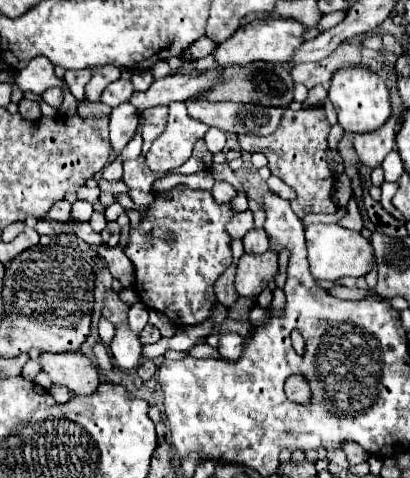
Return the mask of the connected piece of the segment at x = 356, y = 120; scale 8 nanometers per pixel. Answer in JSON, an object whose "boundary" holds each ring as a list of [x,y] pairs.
{"boundary":[[[344,67],[336,71],[332,85],[328,89],[328,99],[332,101],[338,123],[346,133],[370,133],[380,129],[390,119],[390,95],[386,83],[368,67]]]}

